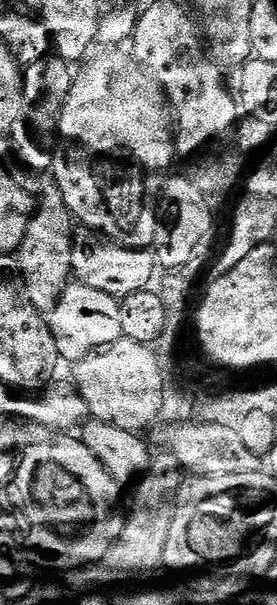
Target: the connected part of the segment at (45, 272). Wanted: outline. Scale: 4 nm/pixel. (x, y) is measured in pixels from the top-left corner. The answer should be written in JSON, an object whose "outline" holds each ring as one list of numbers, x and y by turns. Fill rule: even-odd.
{"outline":[[55,184,45,185,37,201,36,211,27,225,26,236,16,253,26,290,30,292,30,298,41,312,51,312,64,289,73,281,72,222,74,223,74,216,69,212,60,187]]}

